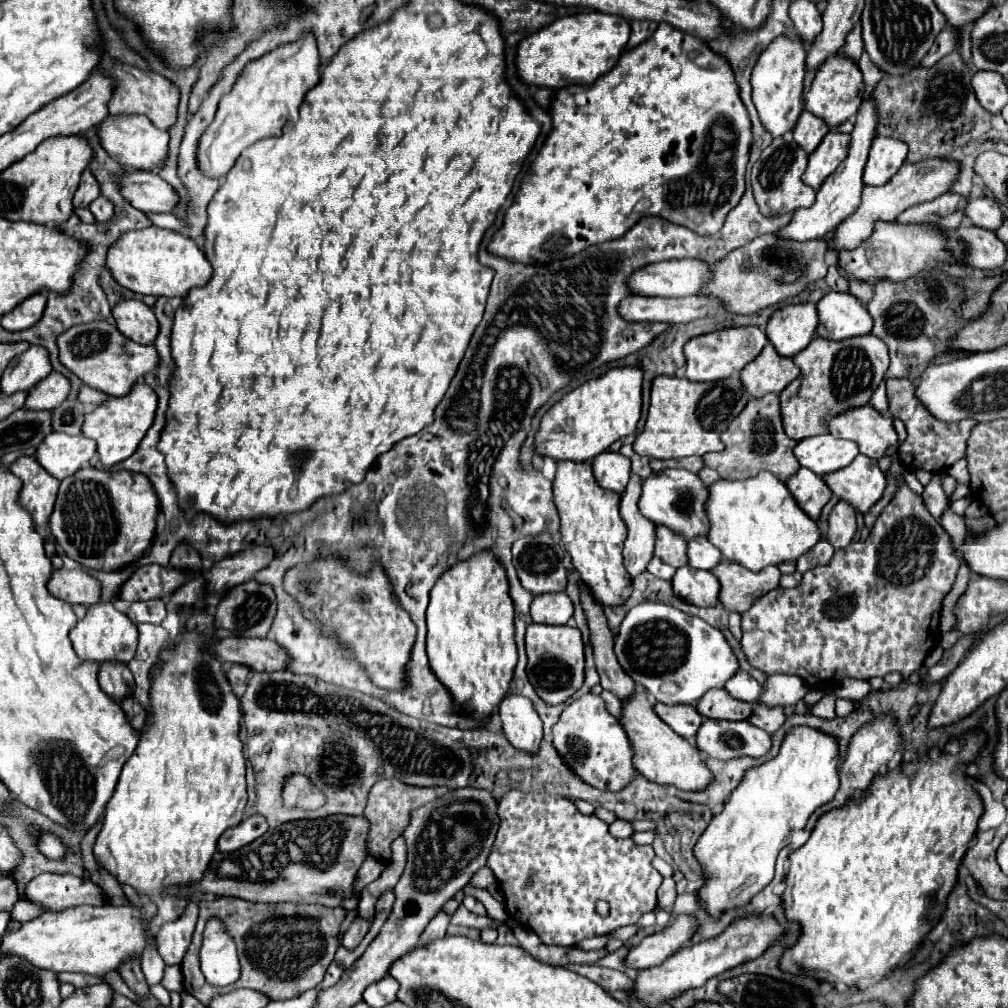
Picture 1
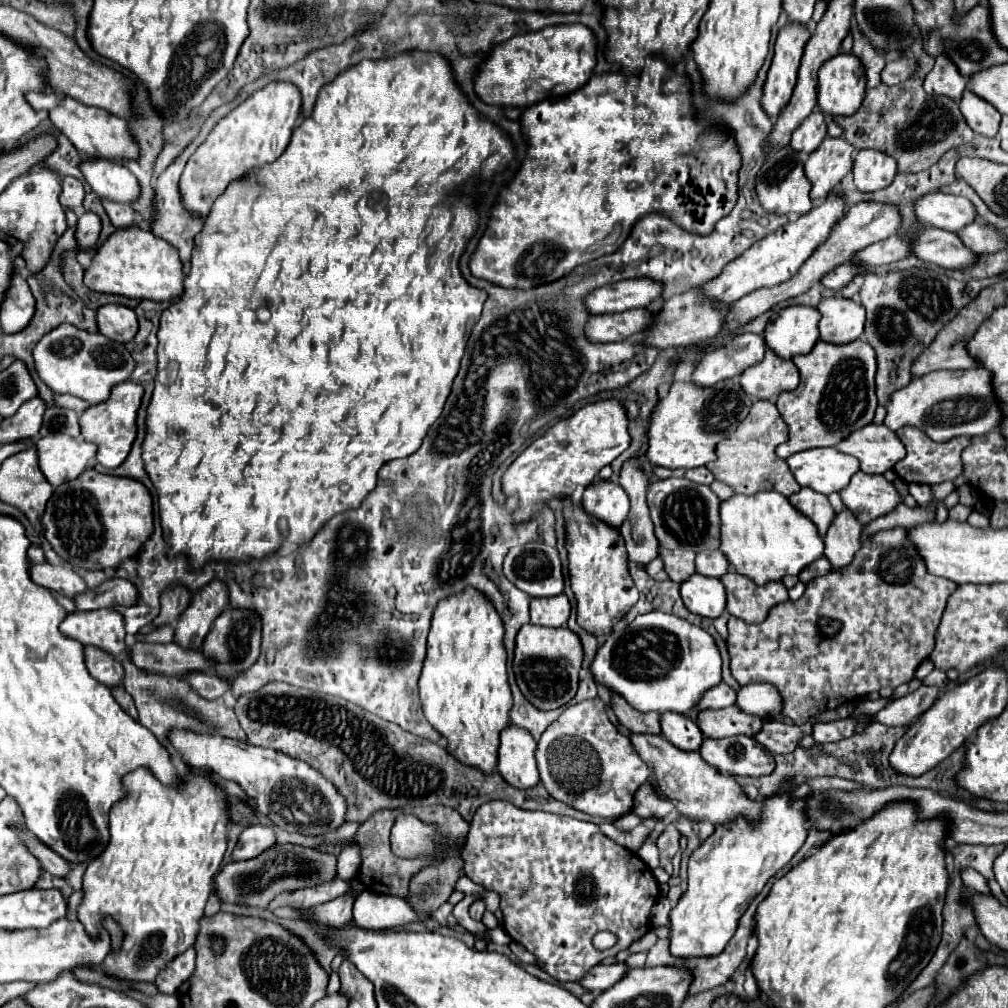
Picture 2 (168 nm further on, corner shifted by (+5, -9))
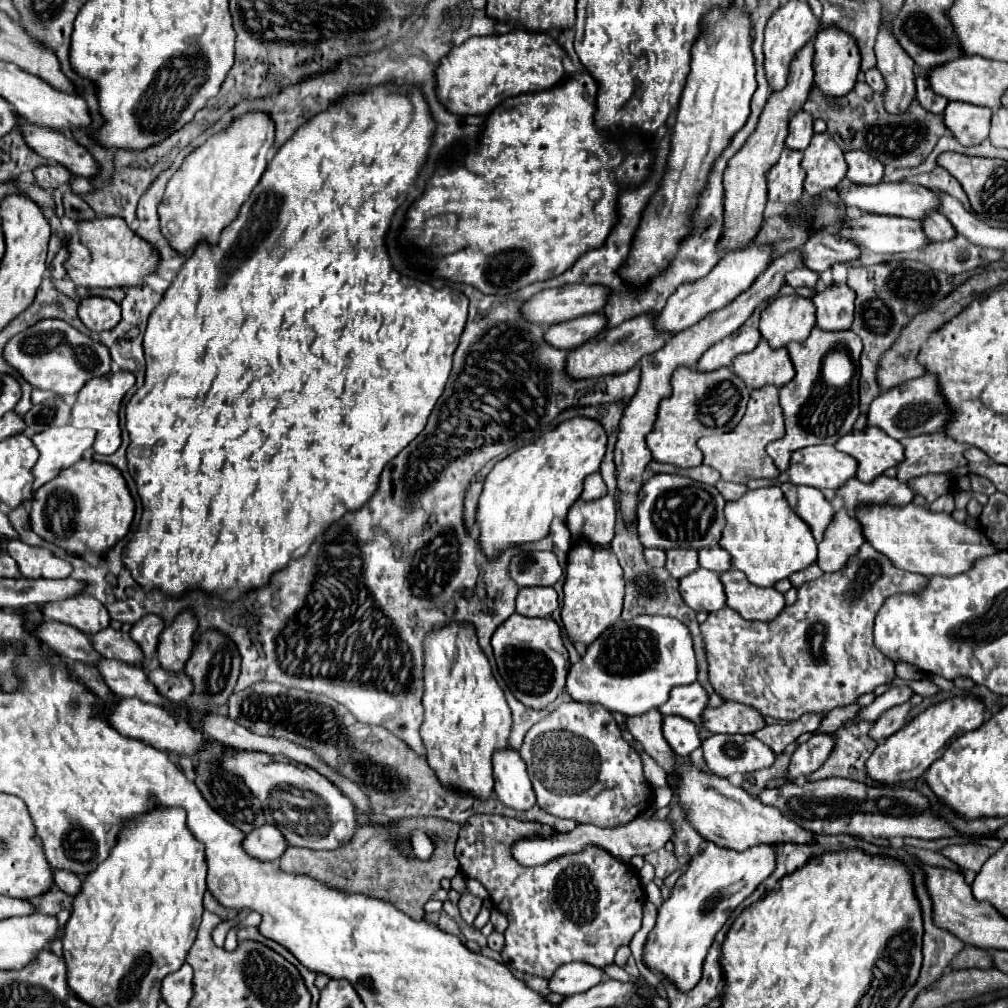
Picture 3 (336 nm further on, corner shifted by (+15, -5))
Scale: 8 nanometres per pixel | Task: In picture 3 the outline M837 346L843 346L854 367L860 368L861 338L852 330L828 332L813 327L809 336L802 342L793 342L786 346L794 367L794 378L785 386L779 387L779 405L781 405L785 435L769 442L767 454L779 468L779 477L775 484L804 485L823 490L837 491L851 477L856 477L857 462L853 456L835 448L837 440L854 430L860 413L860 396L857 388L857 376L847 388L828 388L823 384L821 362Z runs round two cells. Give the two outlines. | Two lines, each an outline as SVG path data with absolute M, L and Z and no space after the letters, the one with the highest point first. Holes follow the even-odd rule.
M813 327L809 336L802 342L793 342L786 346L791 363L794 367L794 378L785 386L779 387L779 405L781 405L785 435L769 442L767 454L772 458L780 472L785 471L793 452L800 448L813 445L834 445L845 434L854 430L854 425L860 413L860 396L857 388L857 376L847 388L828 388L823 384L821 362L837 346L843 346L854 367L860 368L861 338L852 330L828 332Z
M813 445L793 452L789 466L780 472L775 484L804 485L837 491L851 477L856 477L857 462L853 456L835 448L835 445Z

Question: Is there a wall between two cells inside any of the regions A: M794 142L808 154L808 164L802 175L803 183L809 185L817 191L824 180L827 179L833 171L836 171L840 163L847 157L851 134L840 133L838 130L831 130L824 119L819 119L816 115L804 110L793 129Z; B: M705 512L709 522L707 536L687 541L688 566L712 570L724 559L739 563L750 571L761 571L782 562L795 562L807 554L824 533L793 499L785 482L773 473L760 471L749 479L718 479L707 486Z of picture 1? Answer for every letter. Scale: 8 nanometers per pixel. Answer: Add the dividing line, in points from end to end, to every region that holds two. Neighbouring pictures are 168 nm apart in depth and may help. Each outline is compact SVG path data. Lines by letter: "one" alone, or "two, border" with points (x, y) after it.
A: two, border (830, 129), (817, 147), (808, 155)
B: two, border (707, 536), (716, 547), (724, 558)

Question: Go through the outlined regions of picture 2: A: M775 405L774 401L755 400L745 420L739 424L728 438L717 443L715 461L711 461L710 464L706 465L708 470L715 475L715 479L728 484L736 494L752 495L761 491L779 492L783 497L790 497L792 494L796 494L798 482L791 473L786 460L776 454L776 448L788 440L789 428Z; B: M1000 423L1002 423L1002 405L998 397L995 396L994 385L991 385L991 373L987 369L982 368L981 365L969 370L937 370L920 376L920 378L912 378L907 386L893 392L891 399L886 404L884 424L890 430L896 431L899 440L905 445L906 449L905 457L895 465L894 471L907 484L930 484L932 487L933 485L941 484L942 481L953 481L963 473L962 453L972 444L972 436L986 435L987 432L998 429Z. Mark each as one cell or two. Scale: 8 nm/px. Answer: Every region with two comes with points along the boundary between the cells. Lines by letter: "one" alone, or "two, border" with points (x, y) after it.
A: one
B: two, border (896, 431), (900, 427), (910, 425), (938, 442), (946, 441), (959, 435), (971, 437)

